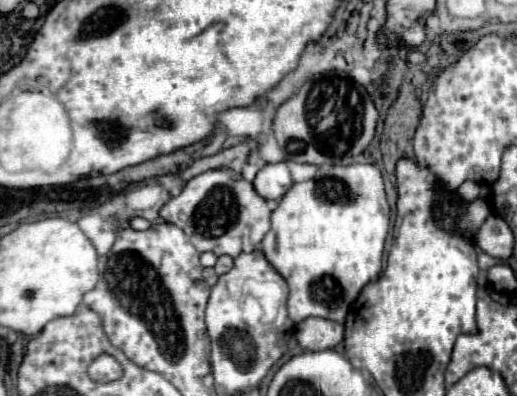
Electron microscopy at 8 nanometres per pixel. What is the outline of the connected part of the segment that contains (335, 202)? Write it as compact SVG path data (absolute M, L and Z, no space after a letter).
M350 164L350 166L334 166L330 170L318 170L316 176L312 180L306 182L296 182L292 184L292 188L284 194L284 198L280 200L278 208L272 212L272 228L268 232L268 236L264 236L262 240L262 252L266 256L266 260L272 264L272 268L286 280L290 294L288 294L288 316L298 324L310 316L320 316L320 318L330 318L336 322L344 322L350 304L354 302L354 298L360 294L362 286L368 284L370 280L376 280L380 270L382 270L382 254L384 254L384 240L388 236L388 228L390 228L390 206L386 202L386 192L384 192L384 180L380 176L380 170L372 164Z

